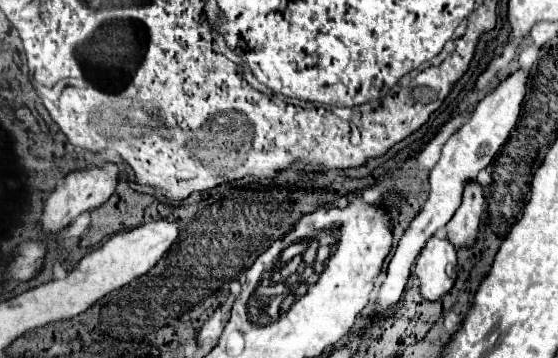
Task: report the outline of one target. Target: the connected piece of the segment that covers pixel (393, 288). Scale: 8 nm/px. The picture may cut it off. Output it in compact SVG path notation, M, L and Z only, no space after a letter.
M519 68L517 72L513 72L507 80L503 80L499 84L499 88L493 94L485 96L479 102L473 118L467 124L463 124L455 134L451 134L449 140L445 142L445 146L441 150L441 158L435 164L435 168L431 170L431 174L429 174L429 182L431 182L429 200L423 206L423 210L415 216L415 220L411 222L409 230L403 234L403 238L401 238L401 242L397 246L397 252L393 254L393 258L389 262L387 278L385 278L381 290L379 290L377 302L373 304L375 306L375 310L373 310L375 314L393 308L401 300L403 290L405 290L405 284L407 284L407 278L409 278L409 272L411 272L411 266L413 266L417 254L421 252L421 248L425 246L427 238L431 238L437 228L445 226L451 220L451 216L455 214L455 210L461 204L465 184L467 182L475 182L477 180L477 174L483 168L489 166L489 162L493 160L493 156L497 154L497 150L505 144L511 128L515 126L515 122L519 118L521 102L525 98L527 78L529 78L529 70Z

